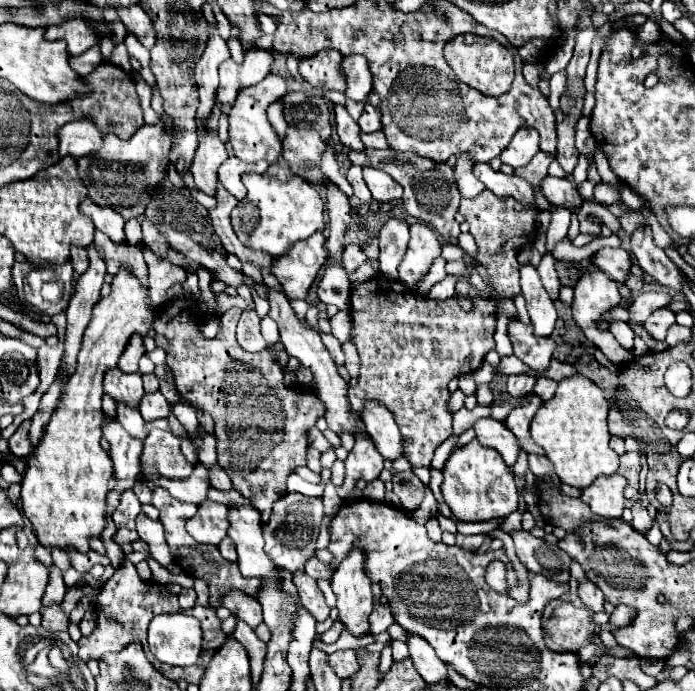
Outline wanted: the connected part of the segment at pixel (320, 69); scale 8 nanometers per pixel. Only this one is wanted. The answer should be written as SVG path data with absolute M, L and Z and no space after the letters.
M327 50L327 52L319 52L317 56L301 58L299 72L313 86L327 86L329 90L343 92L345 80L341 78L339 62L341 62L341 54L337 50Z

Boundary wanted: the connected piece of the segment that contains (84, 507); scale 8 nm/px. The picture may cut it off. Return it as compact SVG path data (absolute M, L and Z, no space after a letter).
M121 268L111 282L111 294L93 306L93 318L85 328L77 356L77 370L67 380L57 408L45 426L45 436L41 436L41 444L33 450L33 460L27 464L21 484L21 510L31 520L39 544L47 550L59 548L67 552L73 548L87 554L91 550L91 538L101 536L105 530L105 498L113 464L99 444L103 424L103 376L105 370L117 366L131 334L145 336L151 330L155 310L151 310L147 298L149 286L141 284L129 268Z

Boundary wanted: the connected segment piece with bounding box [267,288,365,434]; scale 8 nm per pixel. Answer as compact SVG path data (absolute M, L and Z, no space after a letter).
M267 288L267 300L269 300L269 306L271 306L269 316L279 324L281 342L283 342L287 354L299 358L299 362L301 362L305 368L309 368L309 370L313 372L313 382L311 382L311 386L313 386L315 394L317 394L317 396L325 402L325 406L327 406L325 418L327 418L329 428L335 430L335 432L339 432L339 430L349 430L349 432L353 432L353 434L359 432L359 430L365 430L365 428L363 428L363 422L361 422L357 416L353 416L353 414L349 412L349 402L347 402L347 388L349 388L349 386L347 386L347 382L339 376L337 366L335 366L331 354L327 352L325 344L321 342L321 336L319 336L313 328L305 326L305 324L297 318L295 310L291 308L291 300L289 300L283 292L279 292L279 290L275 290L275 288Z

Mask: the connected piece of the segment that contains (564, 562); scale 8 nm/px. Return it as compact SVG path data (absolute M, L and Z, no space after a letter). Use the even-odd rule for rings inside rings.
M511 530L509 532L519 560L531 572L545 572L559 582L569 582L569 564L571 558L559 548L551 546L543 538L535 538L529 530Z

